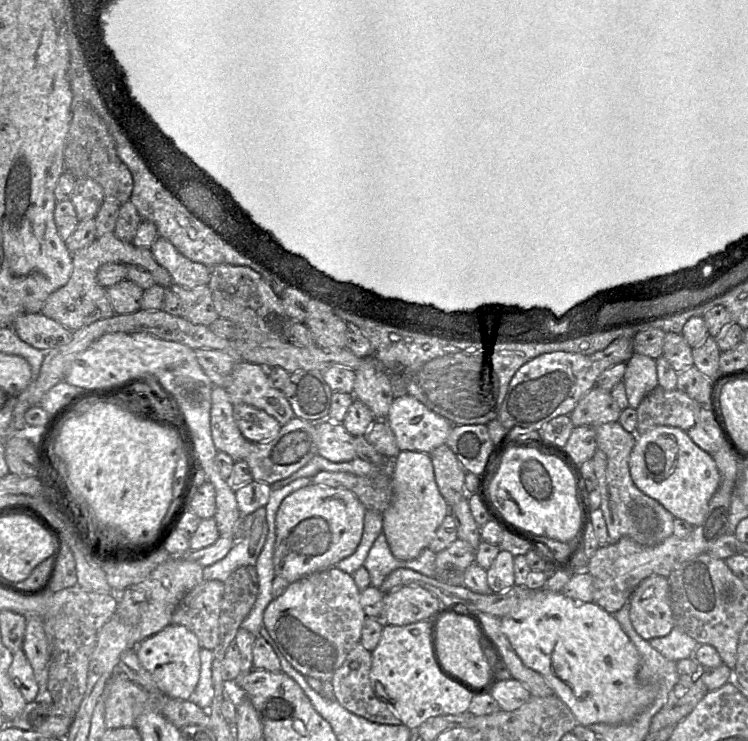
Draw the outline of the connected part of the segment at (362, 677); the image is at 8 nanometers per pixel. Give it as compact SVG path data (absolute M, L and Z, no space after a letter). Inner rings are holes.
M353 647L331 679L335 699L348 711L371 722L387 725L402 724L393 709L375 695L370 681L371 665L372 653L361 647Z

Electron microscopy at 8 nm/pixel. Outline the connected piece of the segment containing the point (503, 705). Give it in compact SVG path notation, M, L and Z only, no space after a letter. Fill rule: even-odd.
M498 676L489 685L487 694L491 694L501 710L514 711L525 704L532 696L529 690L518 680L502 679Z

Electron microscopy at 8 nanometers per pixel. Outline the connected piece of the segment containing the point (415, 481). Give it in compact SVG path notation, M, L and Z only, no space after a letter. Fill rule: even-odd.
M400 451L390 463L390 479L392 500L382 513L383 533L397 559L413 560L428 548L450 507L438 489L429 453Z

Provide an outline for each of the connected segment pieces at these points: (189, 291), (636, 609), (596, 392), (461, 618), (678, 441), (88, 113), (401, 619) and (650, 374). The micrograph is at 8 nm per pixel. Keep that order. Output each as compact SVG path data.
M173 284L166 289L173 290L180 297L184 306L184 318L188 321L209 326L219 318L208 285L184 288Z
M651 575L632 592L629 617L634 630L643 639L667 636L676 627L668 578Z
M595 386L577 403L570 419L574 427L597 427L617 422L621 412L610 392Z
M447 610L439 614L433 626L437 652L444 666L474 686L488 681L489 664L480 648L474 622L463 614Z
M656 426L636 435L636 442L629 458L629 469L634 484L644 494L658 501L674 518L682 519L693 527L703 522L708 503L717 491L721 479L712 455L694 443L687 431L670 426Z
M88 106L74 107L64 147L64 170L76 179L89 178L103 189L106 199L122 205L129 201L133 178L128 167L120 160L115 141L102 119Z
M402 586L385 593L379 619L385 625L403 626L428 620L441 605L441 601L425 588Z
M634 354L626 363L623 383L629 407L637 409L641 401L658 386L657 359Z

